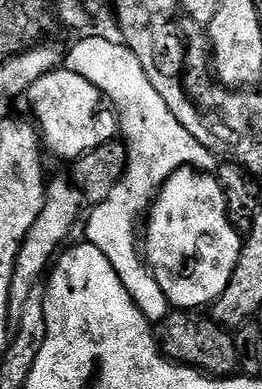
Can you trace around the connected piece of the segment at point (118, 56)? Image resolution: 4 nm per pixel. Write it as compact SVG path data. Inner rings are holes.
M83 38L65 54L65 66L77 76L85 76L93 88L105 95L119 116L121 138L127 147L127 170L123 179L117 188L113 188L109 200L94 203L90 207L91 215L86 215L86 241L101 248L105 260L113 264L113 272L117 272L121 284L125 284L125 292L133 296L133 304L141 308L143 315L153 324L161 323L172 313L173 307L161 288L159 278L149 269L141 253L141 223L159 195L159 189L167 183L169 176L173 176L173 172L184 168L214 171L217 166L216 155L205 148L205 144L193 140L181 120L169 112L169 104L161 100L157 88L153 88L149 76L145 76L141 60L137 60L134 52L122 41Z

